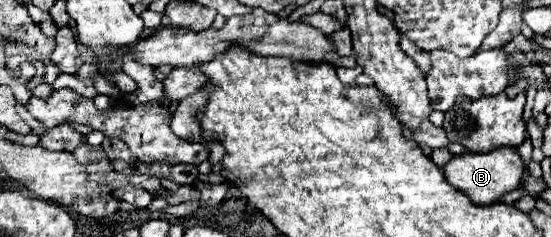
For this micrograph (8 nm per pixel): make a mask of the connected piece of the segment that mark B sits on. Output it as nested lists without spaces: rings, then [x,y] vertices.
[[[502,147],[484,155],[476,155],[476,153],[452,155],[452,159],[444,165],[444,175],[450,185],[466,193],[476,205],[490,205],[496,203],[504,193],[518,189],[524,177],[524,163],[516,149]]]

